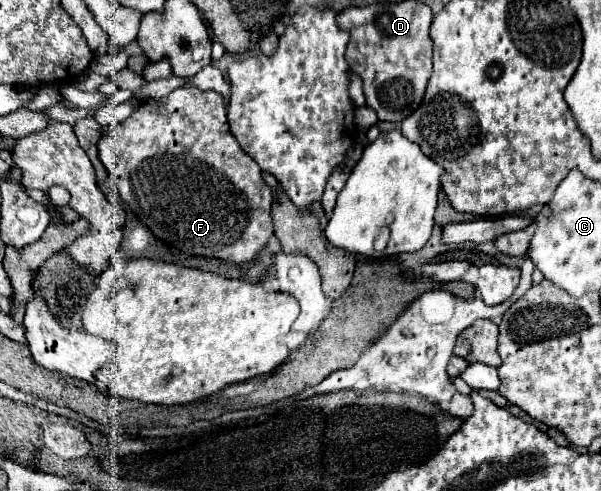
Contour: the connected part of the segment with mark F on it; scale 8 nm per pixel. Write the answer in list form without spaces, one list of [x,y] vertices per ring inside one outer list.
[[[184,84],[180,88],[176,88],[172,94],[158,98],[158,100],[146,100],[142,102],[124,122],[116,124],[114,128],[110,128],[98,142],[98,156],[104,162],[106,170],[108,170],[108,180],[114,184],[118,196],[130,206],[130,210],[144,222],[144,226],[162,242],[188,252],[192,256],[204,256],[204,258],[218,258],[218,260],[230,260],[234,264],[250,264],[258,258],[260,250],[266,246],[266,242],[270,240],[270,236],[274,234],[274,224],[270,218],[270,210],[272,210],[272,190],[268,188],[268,184],[262,178],[262,170],[260,166],[246,154],[242,152],[242,148],[238,146],[236,138],[232,138],[232,134],[228,134],[228,126],[226,126],[226,106],[224,106],[224,98],[214,92],[214,90],[200,90],[192,84]]]

